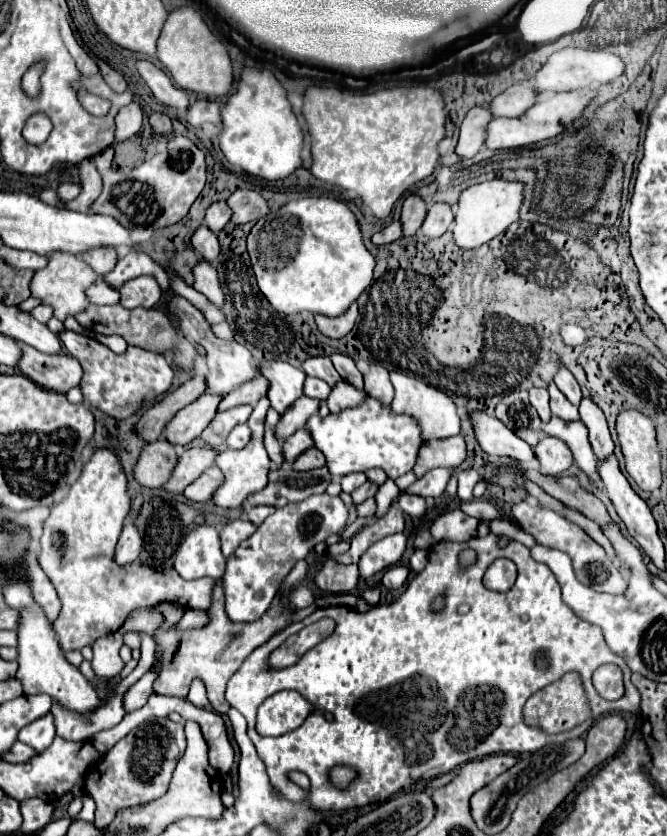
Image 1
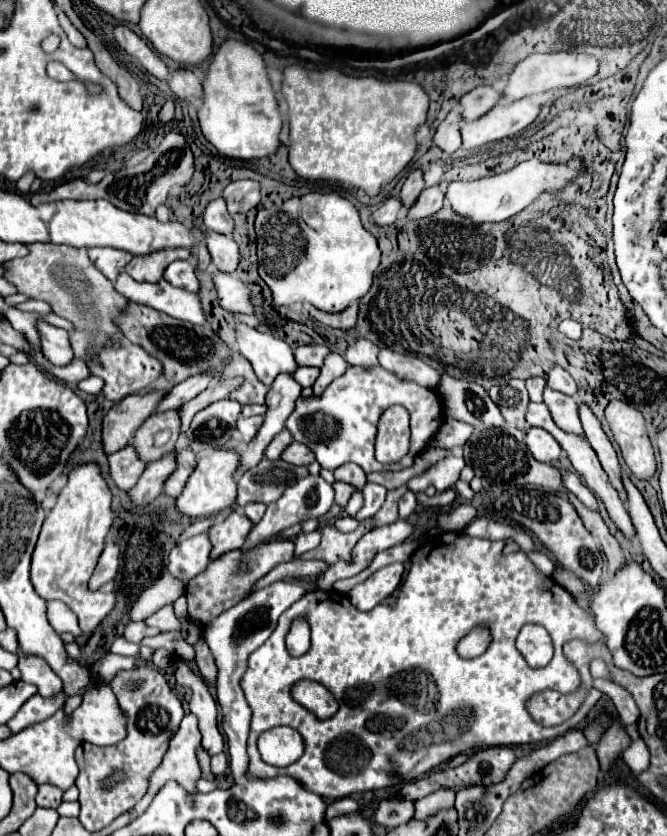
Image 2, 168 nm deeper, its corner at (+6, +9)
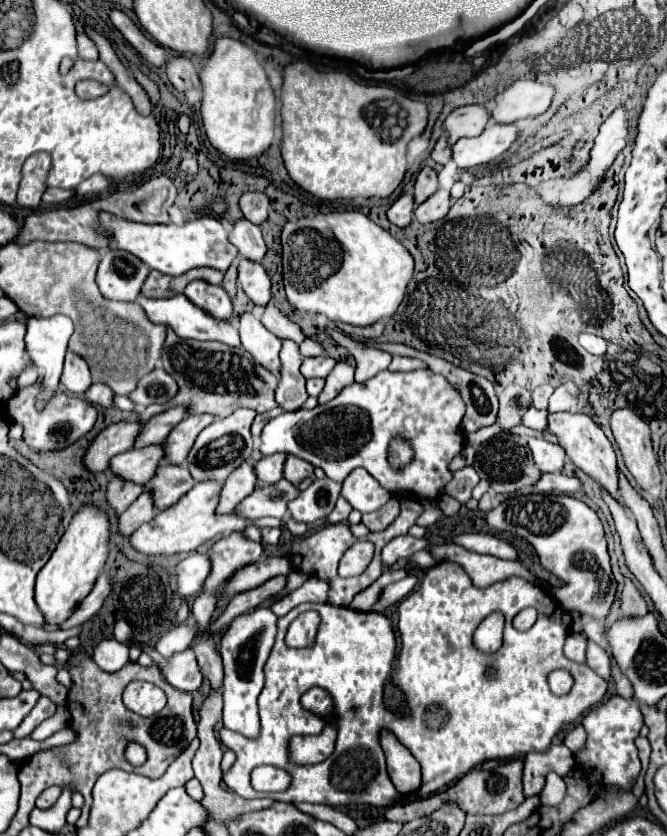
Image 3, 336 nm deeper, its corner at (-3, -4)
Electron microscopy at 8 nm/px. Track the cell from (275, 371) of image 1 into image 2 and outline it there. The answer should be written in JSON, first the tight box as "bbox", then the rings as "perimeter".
{"bbox":[236,322,298,386],"perimeter":[[[242,322],[236,324],[236,348],[250,360],[254,372],[266,386],[270,386],[280,372],[292,374],[298,368],[286,340],[264,334]]]}

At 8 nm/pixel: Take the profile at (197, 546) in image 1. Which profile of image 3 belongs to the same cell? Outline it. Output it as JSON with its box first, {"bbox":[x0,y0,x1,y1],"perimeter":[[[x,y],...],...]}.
{"bbox":[175,553,211,597],"perimeter":[[[191,553],[187,559],[177,563],[175,573],[177,573],[179,595],[197,597],[203,591],[205,579],[211,573],[211,559],[209,555],[203,553]]]}

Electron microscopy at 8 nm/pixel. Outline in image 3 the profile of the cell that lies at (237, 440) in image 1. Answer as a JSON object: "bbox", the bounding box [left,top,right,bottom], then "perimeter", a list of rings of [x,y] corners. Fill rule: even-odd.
{"bbox":[259,369,465,499],"perimeter":[[[385,369],[365,383],[347,385],[333,401],[325,405],[317,405],[311,411],[299,409],[293,413],[281,413],[279,417],[275,417],[263,427],[259,451],[263,455],[273,455],[277,451],[283,451],[287,455],[301,457],[313,463],[315,467],[323,469],[327,477],[339,483],[353,469],[363,467],[369,471],[371,477],[379,481],[381,487],[385,487],[391,493],[407,491],[411,495],[417,495],[419,499],[437,499],[443,487],[451,481],[451,471],[447,469],[449,461],[463,449],[463,431],[461,431],[463,411],[465,407],[463,407],[461,395],[447,381],[443,381],[441,375],[435,375],[429,369],[411,371],[411,373],[391,373]],[[395,435],[409,439],[415,449],[415,459],[403,471],[393,471],[387,465],[387,445]]]}

